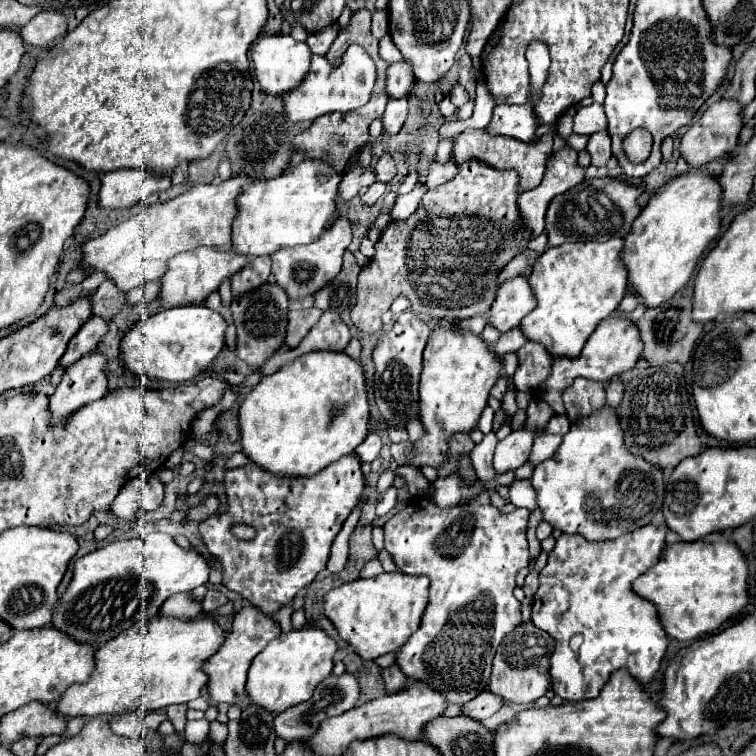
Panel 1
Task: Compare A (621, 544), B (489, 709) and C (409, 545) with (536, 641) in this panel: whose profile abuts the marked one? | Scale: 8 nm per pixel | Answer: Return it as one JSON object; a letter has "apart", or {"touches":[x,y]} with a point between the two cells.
{"A":{"touches":[551,649]},"B":{"touches":[496,695]},"C":{"touches":[495,653]}}

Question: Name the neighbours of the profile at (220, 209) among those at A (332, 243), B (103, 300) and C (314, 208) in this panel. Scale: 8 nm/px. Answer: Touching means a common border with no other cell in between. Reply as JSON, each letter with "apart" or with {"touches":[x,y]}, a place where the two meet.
{"A":"apart","B":{"touches":[116,285]},"C":{"touches":[236,213]}}

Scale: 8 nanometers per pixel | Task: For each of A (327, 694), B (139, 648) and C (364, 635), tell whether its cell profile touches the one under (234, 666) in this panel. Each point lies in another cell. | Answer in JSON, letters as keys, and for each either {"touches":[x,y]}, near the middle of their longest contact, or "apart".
{"A":"apart","B":{"touches":[208,658]},"C":"apart"}

